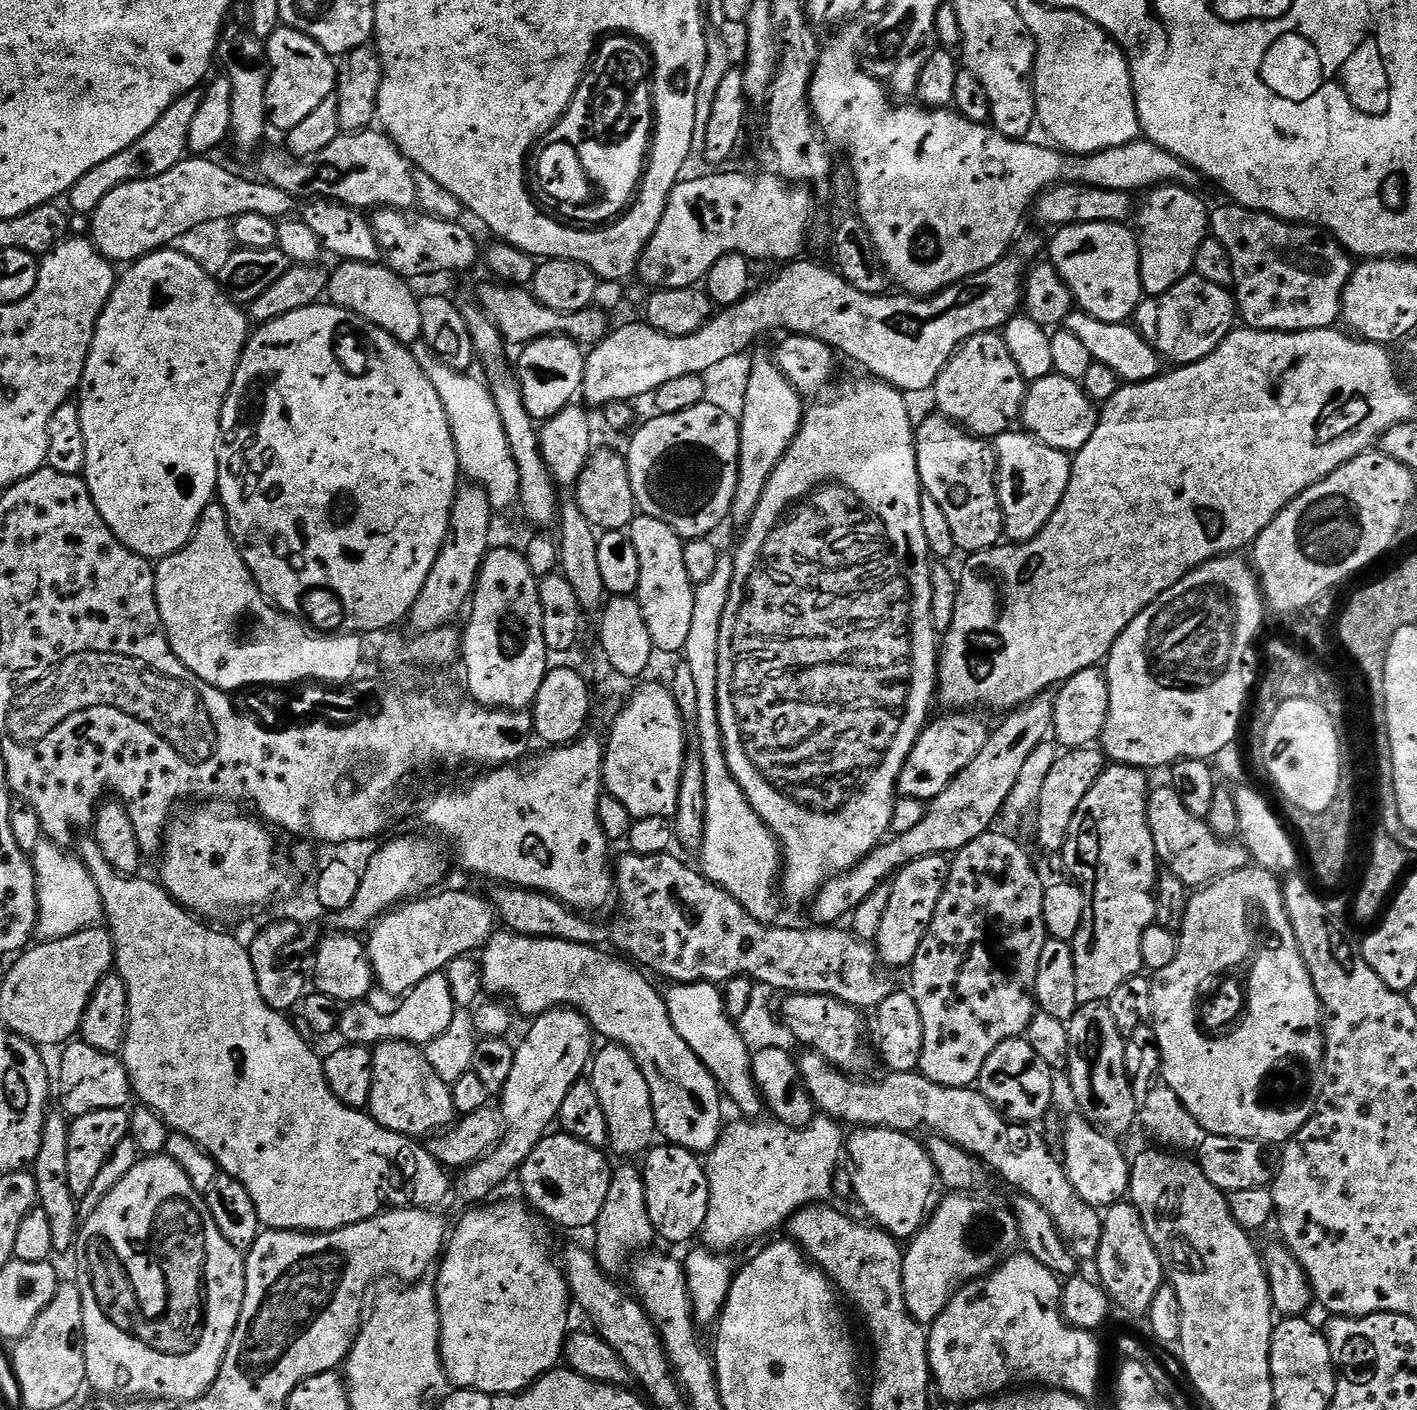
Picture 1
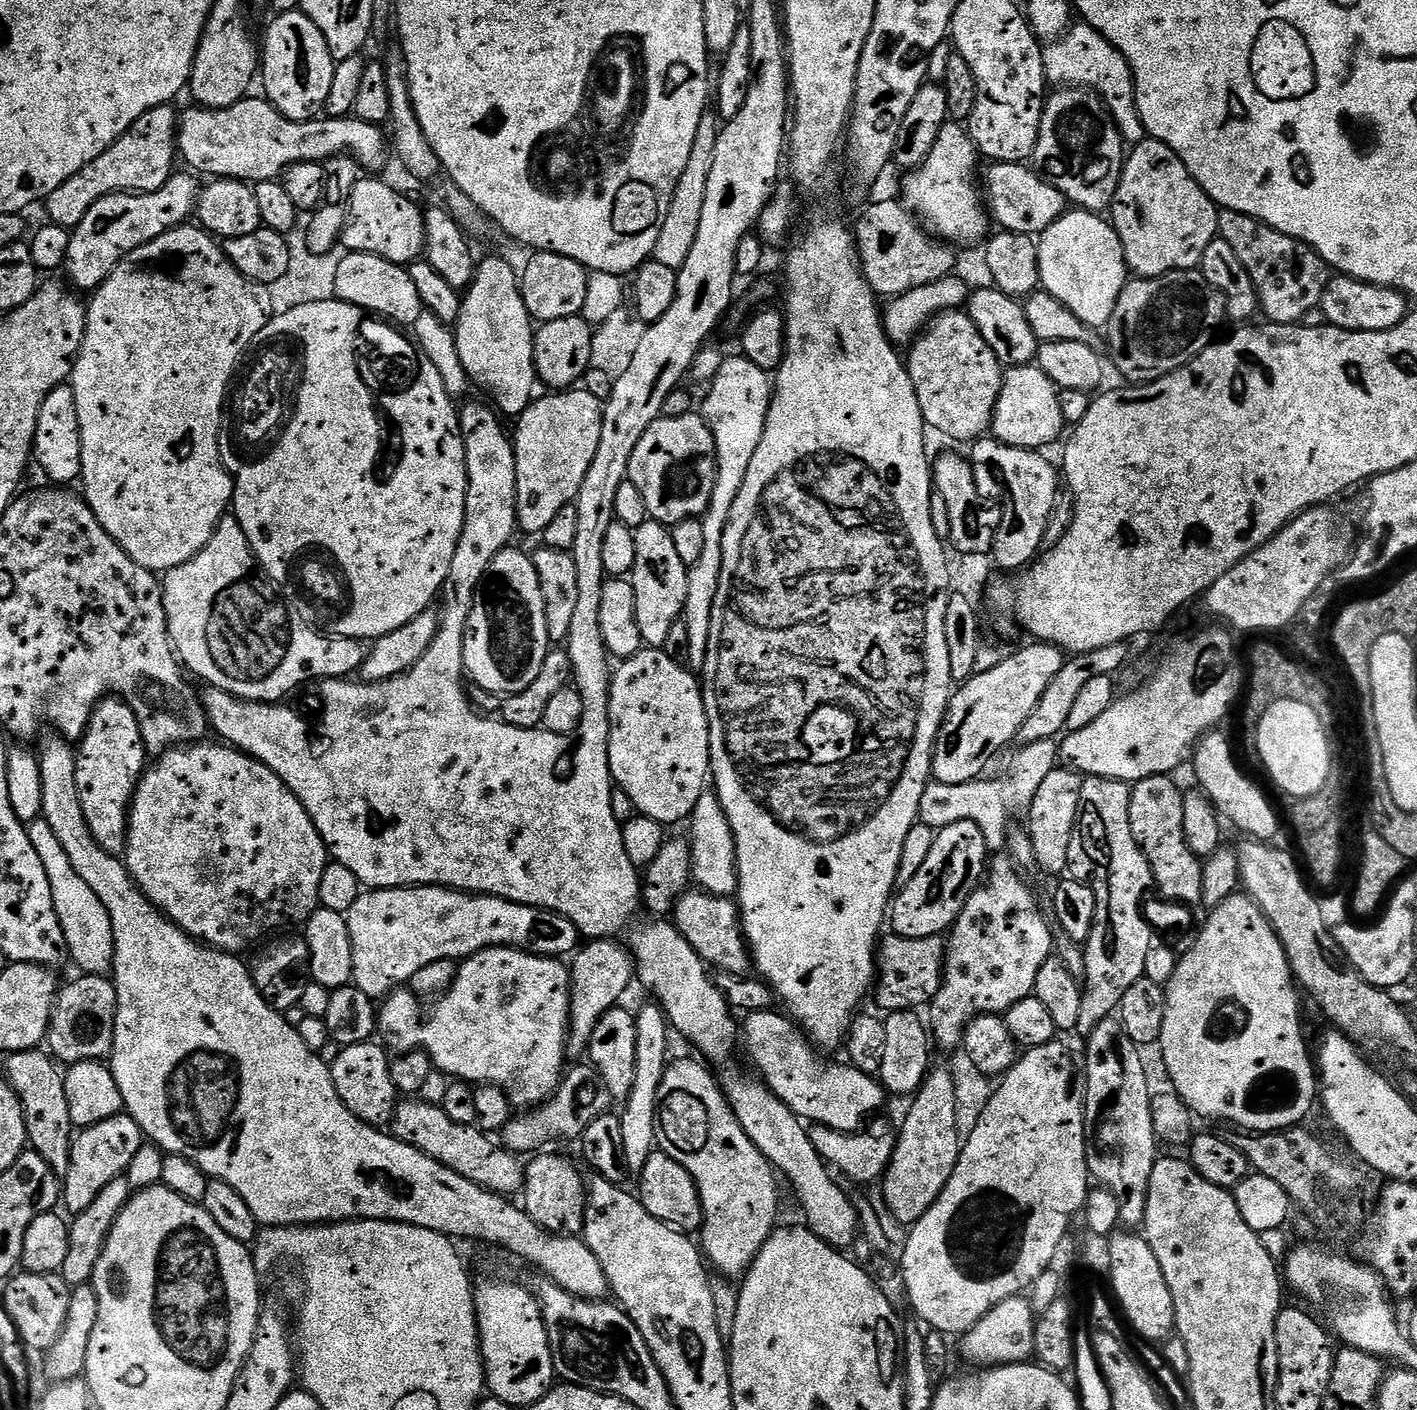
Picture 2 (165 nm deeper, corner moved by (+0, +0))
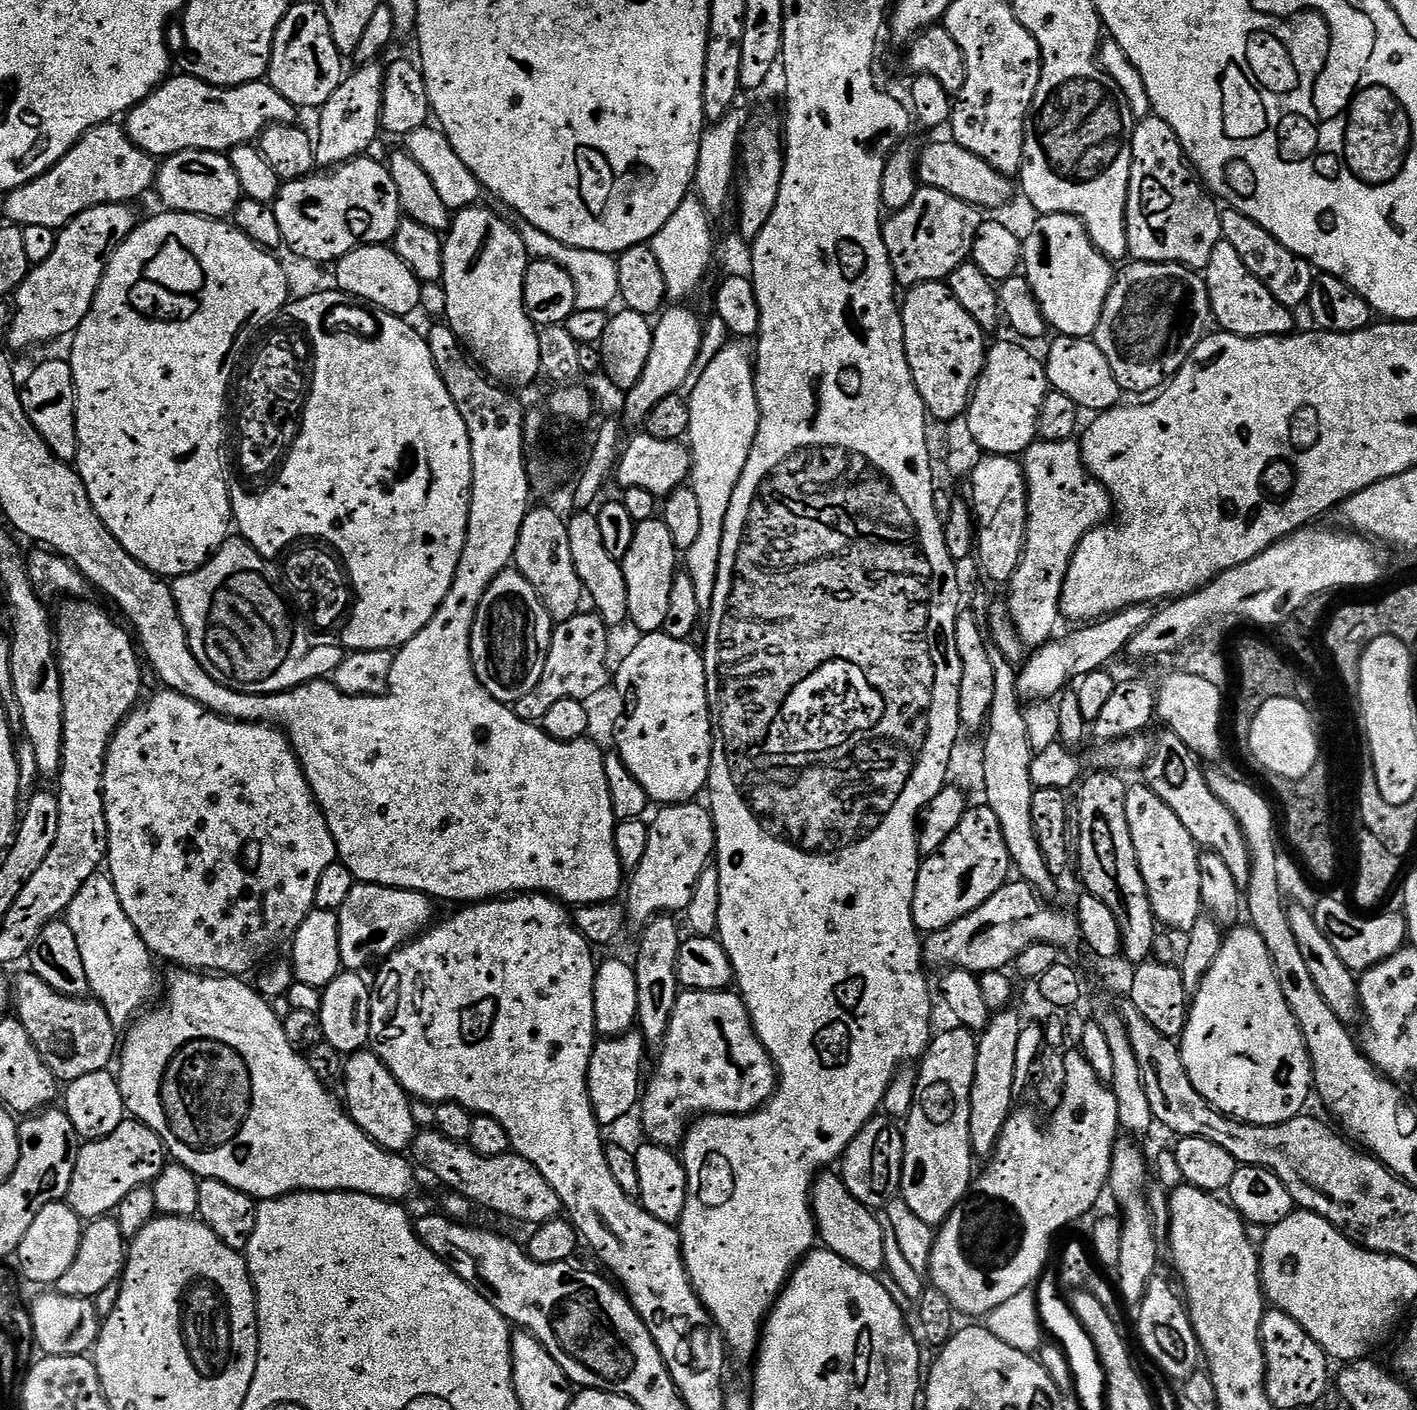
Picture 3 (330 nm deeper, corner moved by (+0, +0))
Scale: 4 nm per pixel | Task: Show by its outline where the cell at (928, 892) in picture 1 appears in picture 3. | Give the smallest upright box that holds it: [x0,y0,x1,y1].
[912,806,1010,932]

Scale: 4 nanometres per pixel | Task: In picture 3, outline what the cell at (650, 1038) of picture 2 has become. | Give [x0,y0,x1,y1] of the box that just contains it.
[636,914,682,1046]

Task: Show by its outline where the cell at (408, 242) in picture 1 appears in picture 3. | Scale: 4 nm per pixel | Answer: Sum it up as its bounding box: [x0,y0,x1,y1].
[274,159,402,264]

